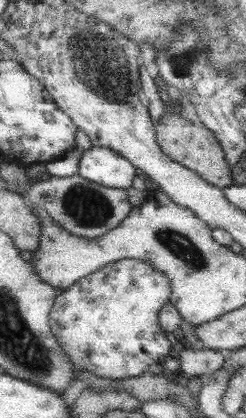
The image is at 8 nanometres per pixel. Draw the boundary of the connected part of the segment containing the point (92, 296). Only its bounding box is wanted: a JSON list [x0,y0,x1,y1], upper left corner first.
[50,259,174,380]

